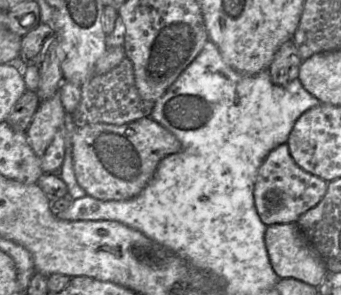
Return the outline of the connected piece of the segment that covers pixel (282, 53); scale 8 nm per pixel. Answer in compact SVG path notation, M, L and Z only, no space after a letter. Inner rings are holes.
M288 40L277 50L268 67L271 80L278 86L286 86L298 78L303 60L294 43Z

